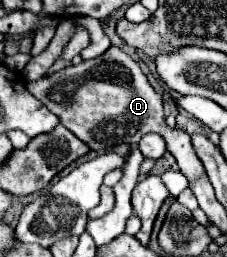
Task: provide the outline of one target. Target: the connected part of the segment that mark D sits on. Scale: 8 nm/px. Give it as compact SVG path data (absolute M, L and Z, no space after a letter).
M112 45L104 55L90 61L82 61L80 65L84 67L66 67L40 81L26 83L26 87L38 101L48 107L48 111L52 111L60 119L66 129L70 129L94 151L102 151L120 143L132 145L138 143L140 137L146 133L158 133L166 139L168 151L176 157L180 171L188 179L196 179L204 173L200 159L192 151L190 135L164 125L162 97L152 89L146 75L128 53Z

